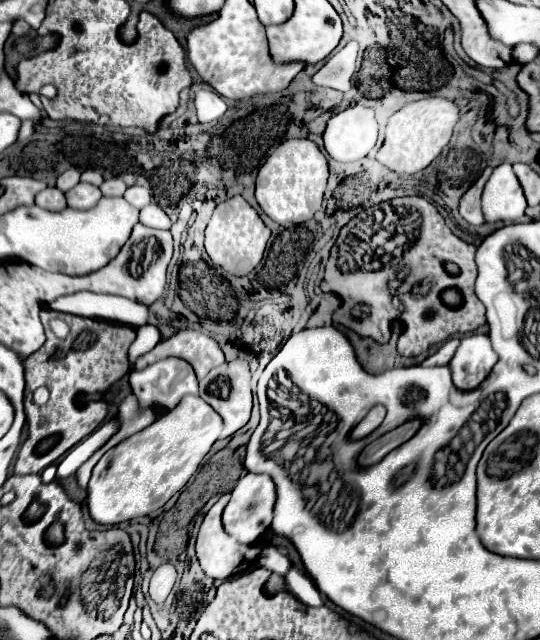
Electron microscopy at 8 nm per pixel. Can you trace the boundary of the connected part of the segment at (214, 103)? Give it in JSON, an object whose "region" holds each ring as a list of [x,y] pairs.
{"region":[[[206,89],[196,93],[194,107],[196,107],[200,123],[214,123],[214,121],[218,121],[226,113],[226,109],[228,109],[224,99],[218,93],[206,91]]]}

